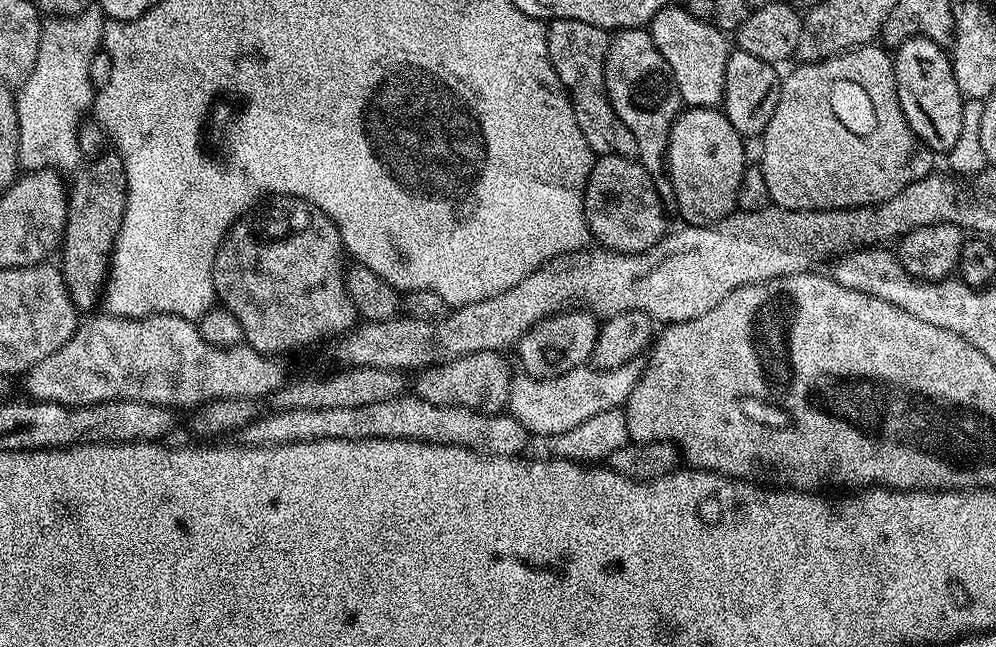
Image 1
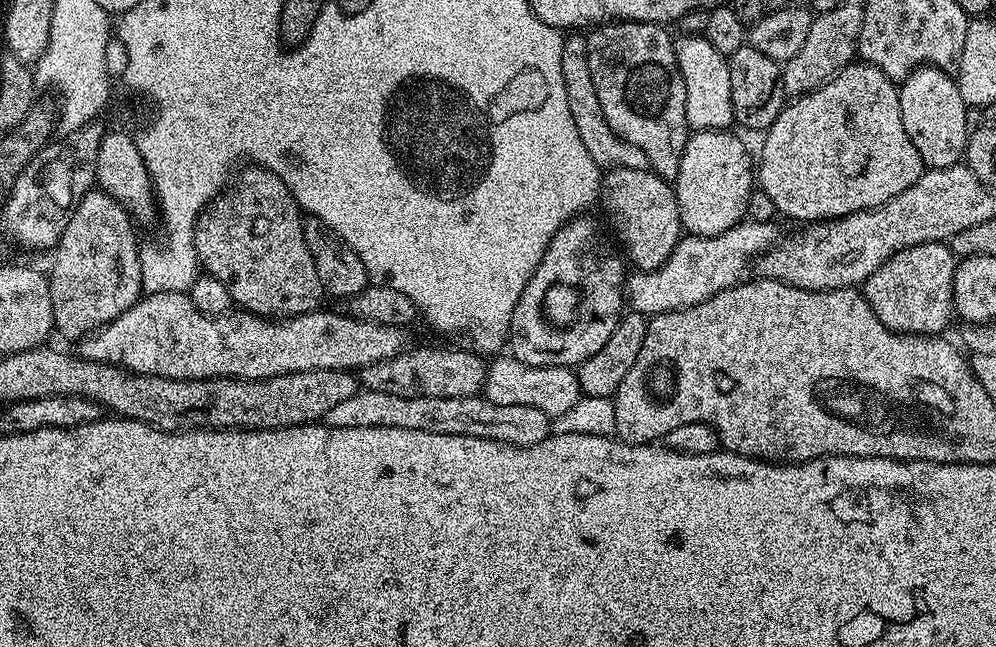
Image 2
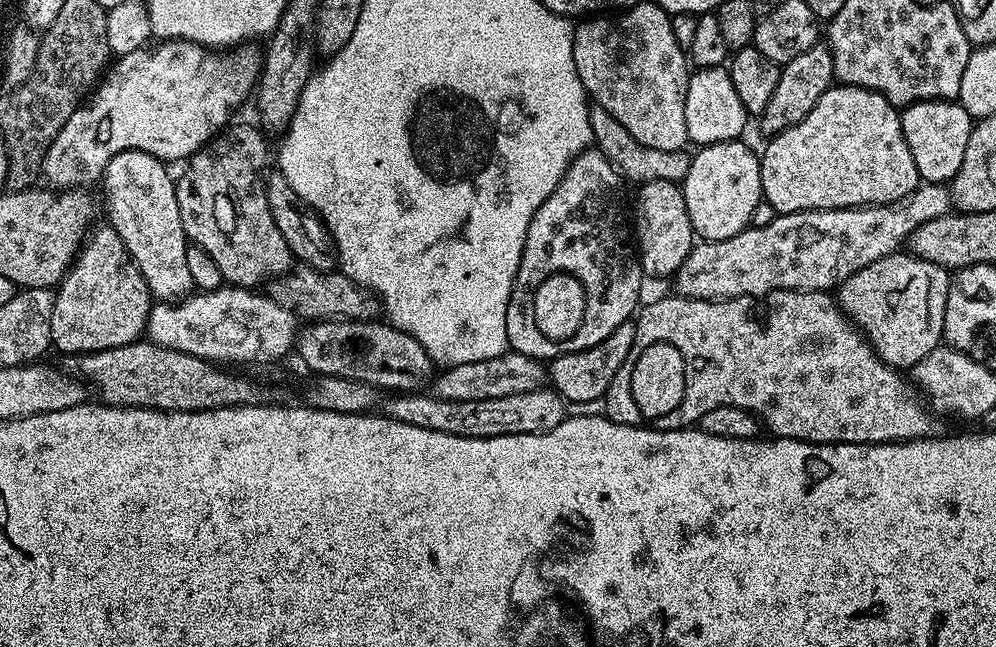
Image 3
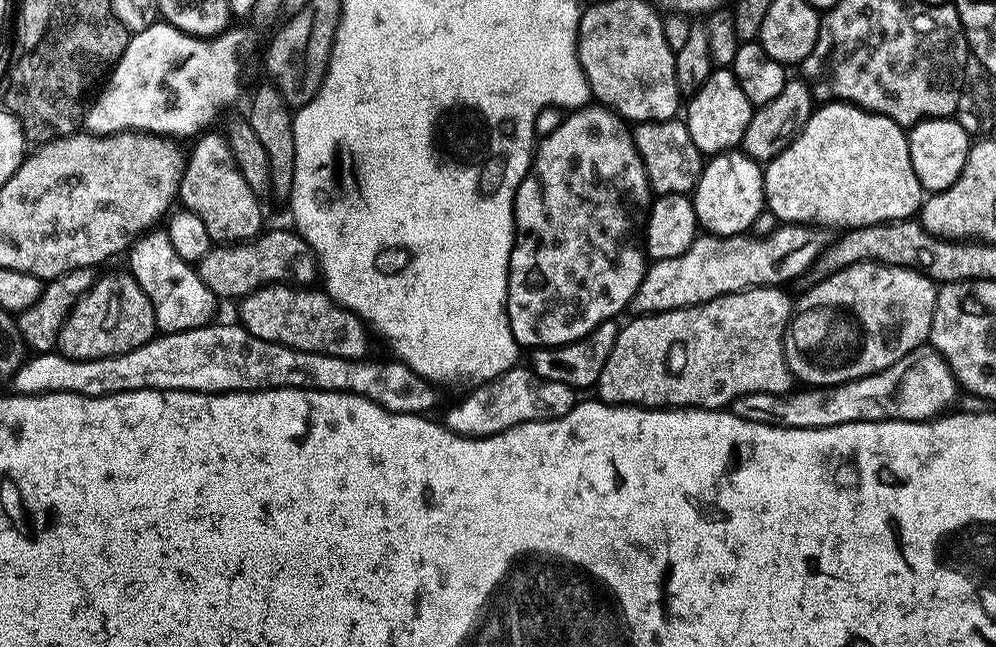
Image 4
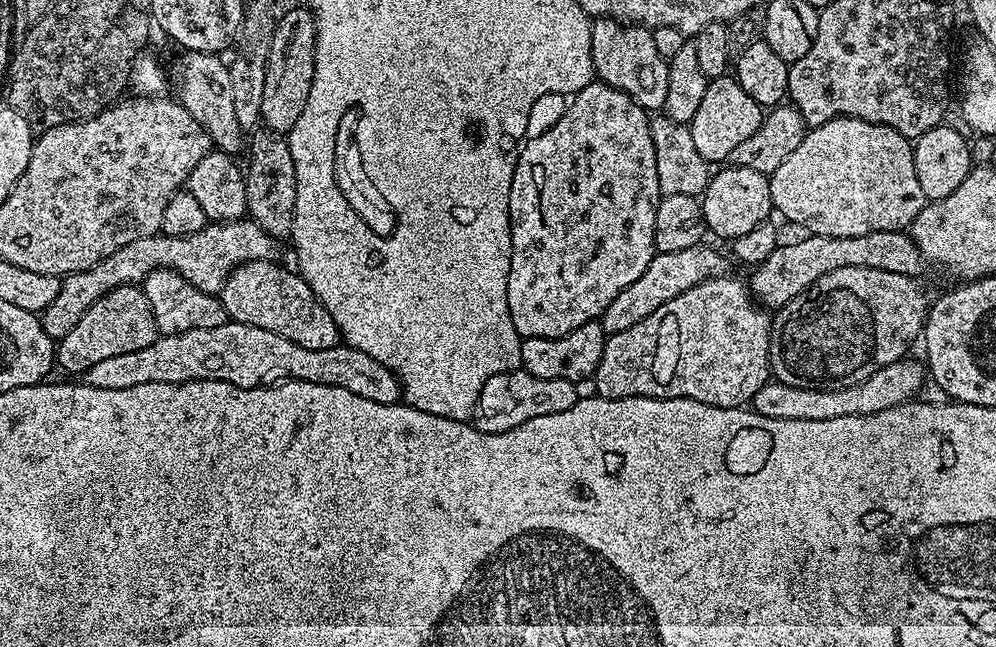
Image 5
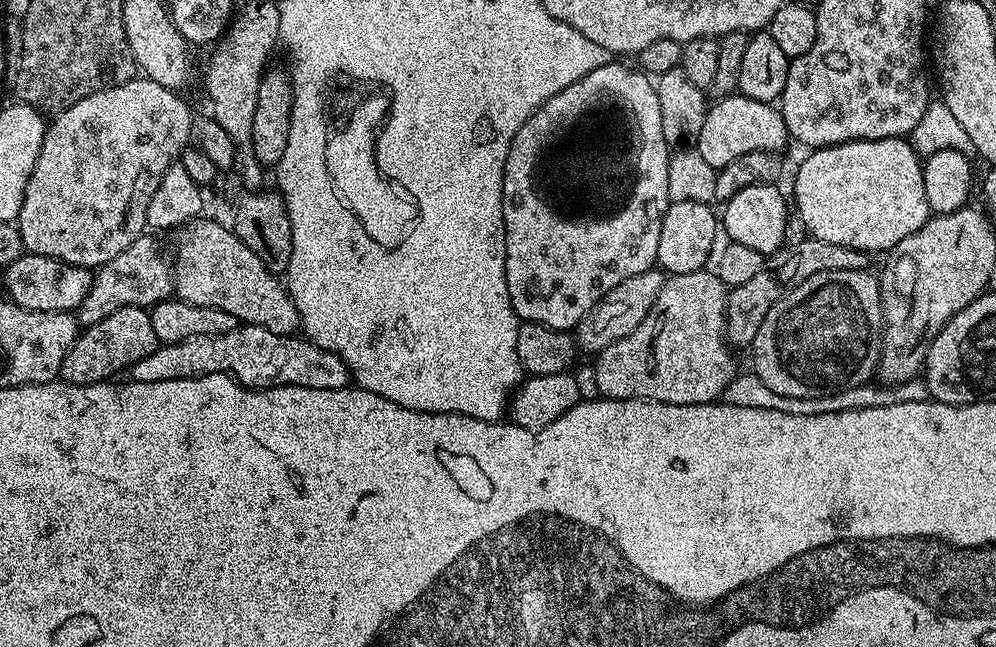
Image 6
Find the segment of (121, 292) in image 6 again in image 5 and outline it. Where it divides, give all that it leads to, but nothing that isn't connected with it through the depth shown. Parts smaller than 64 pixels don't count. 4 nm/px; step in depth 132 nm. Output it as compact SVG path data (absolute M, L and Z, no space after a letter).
M247 218L243 220L210 222L205 228L189 236L157 234L147 236L146 238L138 238L138 242L129 242L127 246L122 246L122 250L114 250L114 254L109 254L108 257L102 258L102 262L94 262L94 266L90 266L90 270L71 272L69 276L63 277L54 302L50 302L50 306L46 306L46 310L39 313L42 330L46 330L46 334L53 342L58 342L63 336L70 334L70 330L74 330L78 318L82 318L82 314L86 314L86 310L90 310L90 306L94 306L94 302L98 302L98 298L110 294L110 290L114 290L118 286L126 286L127 284L143 285L147 276L159 268L174 270L182 278L186 278L186 282L190 282L190 286L198 286L198 290L203 292L223 293L224 283L228 281L228 275L235 268L255 260L272 260L274 256L272 251L275 248L278 248L277 241L273 240L272 236L259 228L255 222Z

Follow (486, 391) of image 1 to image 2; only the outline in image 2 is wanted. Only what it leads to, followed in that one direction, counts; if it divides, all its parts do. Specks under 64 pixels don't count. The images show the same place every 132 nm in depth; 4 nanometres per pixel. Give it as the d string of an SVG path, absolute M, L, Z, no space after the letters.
M408 346L393 360L374 362L370 366L359 369L358 380L367 390L378 390L378 394L398 394L398 398L479 396L488 373L488 364L481 353L465 348L412 348Z

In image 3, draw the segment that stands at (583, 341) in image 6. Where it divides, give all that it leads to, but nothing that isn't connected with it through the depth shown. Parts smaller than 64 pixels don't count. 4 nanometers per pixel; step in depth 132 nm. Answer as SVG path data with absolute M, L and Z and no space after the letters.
M921 183L916 191L911 192L904 200L898 201L896 204L873 204L863 208L809 208L807 212L785 212L777 214L774 222L770 222L770 226L765 228L753 228L751 226L744 231L734 234L734 238L726 238L725 240L710 240L700 242L692 249L692 253L686 258L686 262L682 262L682 266L676 271L674 277L675 295L685 296L687 300L733 300L739 296L755 296L757 298L767 296L770 292L783 292L785 290L795 290L798 292L828 292L835 289L846 278L850 278L850 274L854 274L858 270L862 270L866 266L870 266L870 262L878 262L878 258L886 258L893 252L901 251L902 245L907 241L908 236L914 230L918 230L918 226L922 226L924 222L931 222L936 218L942 218L949 215L953 211L951 191L942 184L926 184Z

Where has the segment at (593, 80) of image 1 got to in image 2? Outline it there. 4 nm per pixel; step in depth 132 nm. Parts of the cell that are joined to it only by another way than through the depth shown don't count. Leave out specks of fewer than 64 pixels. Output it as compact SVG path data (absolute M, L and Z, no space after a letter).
M565 35L562 54L562 82L566 86L566 102L570 105L570 115L574 117L574 126L578 126L578 134L590 158L594 158L596 165L602 170L609 168L625 168L626 170L649 170L648 159L638 146L626 142L614 130L610 130L610 122L602 114L602 102L598 102L598 90L594 90L594 82L590 78L588 65L588 42L583 35Z

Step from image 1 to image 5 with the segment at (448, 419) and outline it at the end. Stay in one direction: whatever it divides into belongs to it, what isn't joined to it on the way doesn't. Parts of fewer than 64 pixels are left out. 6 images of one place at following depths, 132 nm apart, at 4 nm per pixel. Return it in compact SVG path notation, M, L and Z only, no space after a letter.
M523 370L494 374L482 386L482 394L476 403L474 427L479 432L498 434L506 430L514 430L514 426L522 426L522 422L530 422L530 418L542 418L542 414L562 414L562 410L570 410L578 399L577 385L566 382L562 378L534 378L534 374Z

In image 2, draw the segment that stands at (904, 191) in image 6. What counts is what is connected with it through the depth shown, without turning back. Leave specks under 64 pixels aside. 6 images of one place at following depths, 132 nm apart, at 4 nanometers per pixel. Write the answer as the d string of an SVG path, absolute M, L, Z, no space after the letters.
M863 62L849 64L838 75L827 80L821 88L816 88L804 96L795 97L791 102L785 103L778 118L774 118L772 125L763 133L762 139L764 139L764 145L760 148L760 160L758 156L759 191L770 194L776 211L781 217L789 216L792 220L804 220L800 222L834 220L837 216L845 216L867 208L876 208L880 204L890 202L890 198L902 194L902 190L910 190L910 186L914 186L914 182L918 182L918 178L926 170L918 150L914 150L914 142L910 142L910 134L906 134L906 126L902 126L900 90L897 81L886 78L886 74L882 74L882 70L878 70L874 65Z

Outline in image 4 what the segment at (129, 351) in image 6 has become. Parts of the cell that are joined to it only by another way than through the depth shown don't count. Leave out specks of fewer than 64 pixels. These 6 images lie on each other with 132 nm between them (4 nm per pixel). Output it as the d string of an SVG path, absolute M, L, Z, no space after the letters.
M127 270L108 272L105 276L97 275L93 279L88 293L81 296L72 305L68 315L64 318L62 330L58 334L56 348L61 356L68 356L71 360L110 358L111 356L121 356L142 346L147 340L153 339L157 332L154 306L150 306L150 298L146 298L146 294L142 294L142 286L138 286L138 282L131 272Z

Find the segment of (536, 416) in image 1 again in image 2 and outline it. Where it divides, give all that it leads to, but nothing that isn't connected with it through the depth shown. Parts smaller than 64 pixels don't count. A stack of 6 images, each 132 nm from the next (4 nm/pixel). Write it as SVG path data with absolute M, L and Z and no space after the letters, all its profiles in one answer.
M500 354L493 360L496 361L488 364L482 395L485 400L498 402L498 406L535 406L542 410L542 414L553 418L565 414L582 397L580 383L571 368L530 366L526 362L518 362L511 354Z

